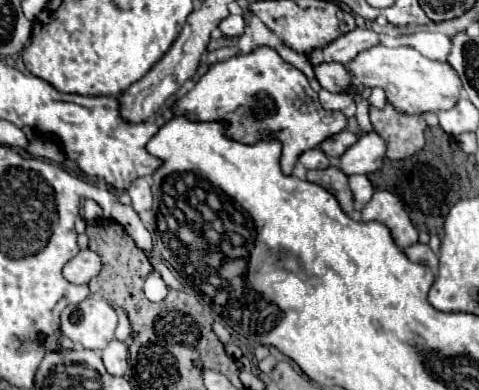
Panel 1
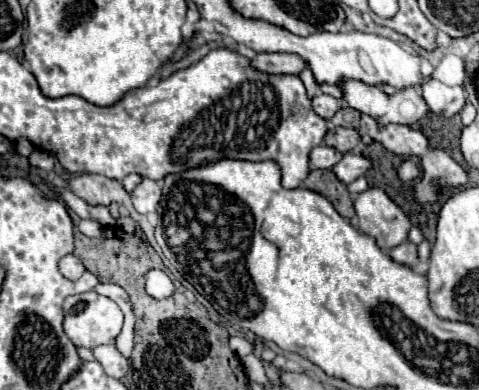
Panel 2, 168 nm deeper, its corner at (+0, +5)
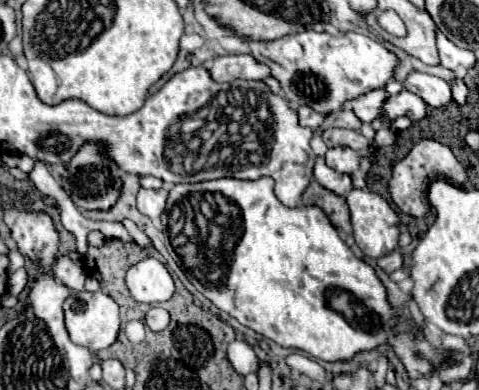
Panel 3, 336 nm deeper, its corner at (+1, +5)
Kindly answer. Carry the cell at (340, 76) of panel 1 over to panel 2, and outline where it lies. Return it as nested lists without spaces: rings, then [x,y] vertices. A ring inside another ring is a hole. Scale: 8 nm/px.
[[[358,80],[340,84],[344,102],[362,114],[372,116],[380,124],[414,124],[428,112],[428,106],[416,88],[404,88],[386,94],[380,86],[370,86]]]

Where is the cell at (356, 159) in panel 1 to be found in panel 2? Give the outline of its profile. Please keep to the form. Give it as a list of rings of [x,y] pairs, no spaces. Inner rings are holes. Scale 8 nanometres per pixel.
[[[346,154],[346,156],[332,168],[332,172],[336,174],[336,178],[338,178],[342,184],[348,186],[348,184],[354,182],[356,178],[364,176],[368,168],[370,168],[370,160],[368,160],[368,158]]]

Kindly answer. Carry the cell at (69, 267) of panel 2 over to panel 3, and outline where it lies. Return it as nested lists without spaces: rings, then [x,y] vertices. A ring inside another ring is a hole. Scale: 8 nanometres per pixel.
[[[67,254],[61,256],[61,258],[55,262],[53,274],[55,274],[55,278],[57,278],[59,282],[63,282],[65,286],[69,286],[71,290],[77,290],[77,292],[83,290],[85,278],[87,278],[83,266],[79,266],[77,262],[73,262]]]

